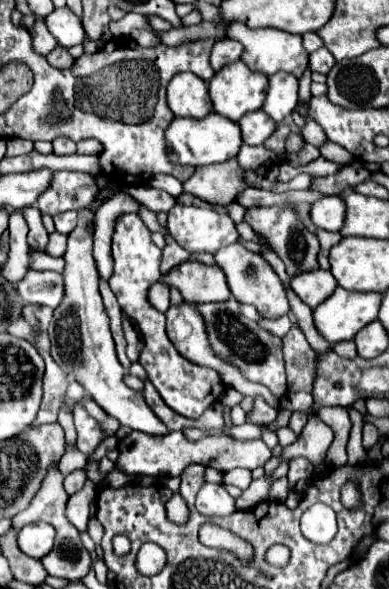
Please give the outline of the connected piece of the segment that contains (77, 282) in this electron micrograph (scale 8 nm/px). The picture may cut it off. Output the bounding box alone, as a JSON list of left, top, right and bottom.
[49,208,167,434]

